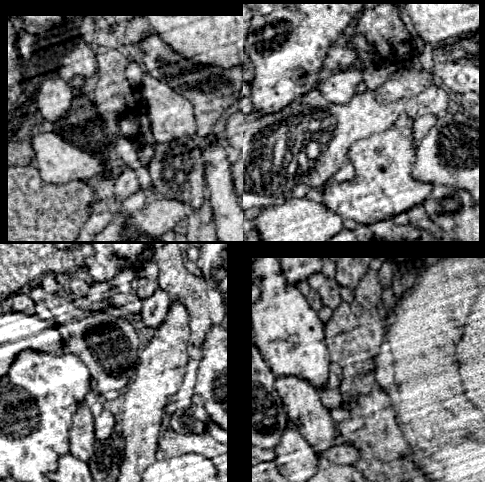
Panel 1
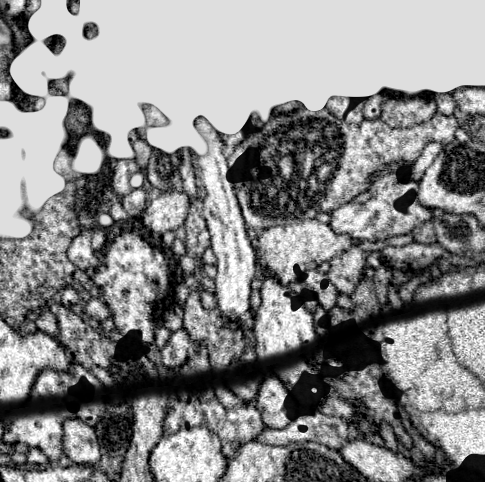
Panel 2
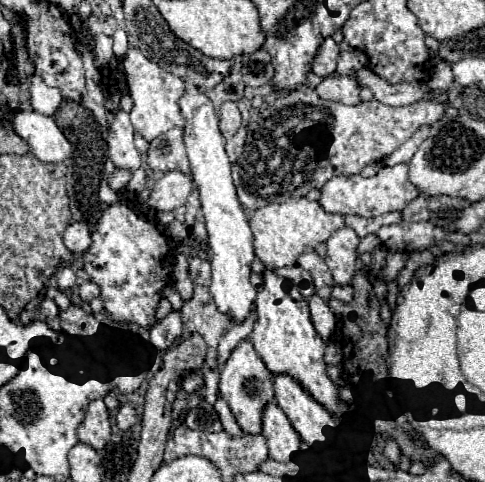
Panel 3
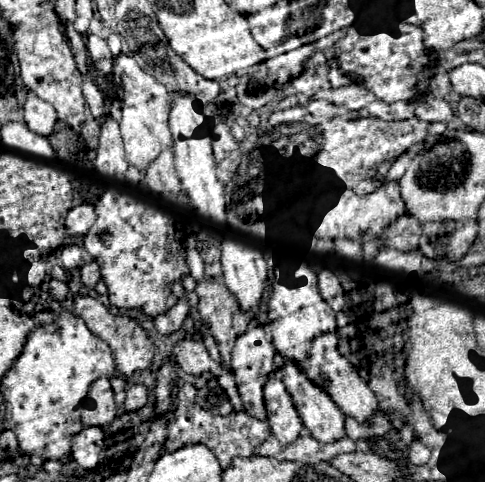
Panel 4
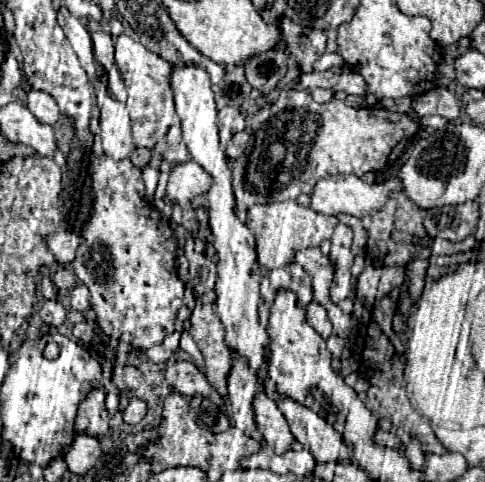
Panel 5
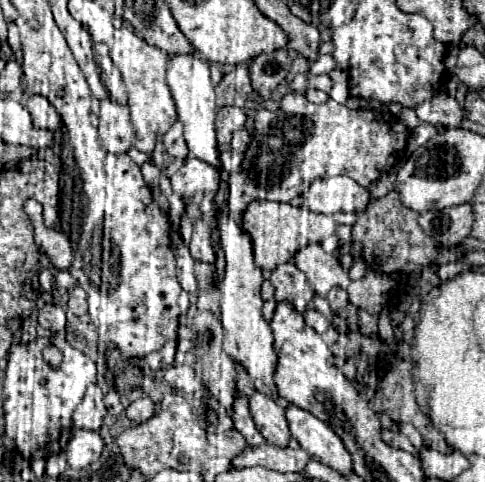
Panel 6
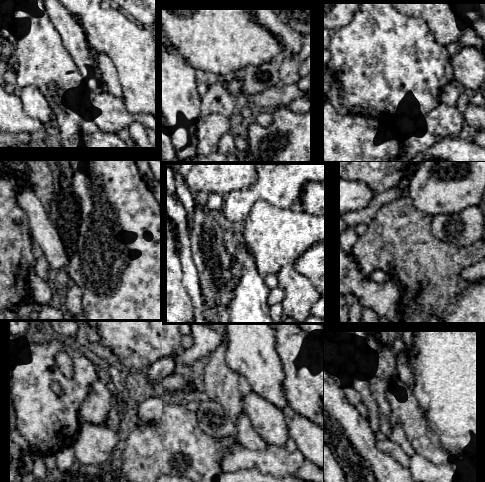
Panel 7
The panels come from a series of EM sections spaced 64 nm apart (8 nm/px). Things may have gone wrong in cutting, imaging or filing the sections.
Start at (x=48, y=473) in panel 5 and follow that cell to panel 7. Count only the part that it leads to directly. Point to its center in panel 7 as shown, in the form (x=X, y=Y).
(x=65, y=458)

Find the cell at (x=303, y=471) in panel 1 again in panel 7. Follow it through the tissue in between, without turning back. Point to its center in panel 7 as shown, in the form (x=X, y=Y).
(x=268, y=422)

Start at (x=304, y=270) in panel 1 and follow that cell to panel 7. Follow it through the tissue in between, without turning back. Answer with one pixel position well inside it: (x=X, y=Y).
(x=277, y=236)

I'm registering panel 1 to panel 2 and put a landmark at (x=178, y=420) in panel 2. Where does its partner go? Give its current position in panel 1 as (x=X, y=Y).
(x=167, y=449)

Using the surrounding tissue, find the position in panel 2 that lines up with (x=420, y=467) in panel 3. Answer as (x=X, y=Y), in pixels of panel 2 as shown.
(x=416, y=448)

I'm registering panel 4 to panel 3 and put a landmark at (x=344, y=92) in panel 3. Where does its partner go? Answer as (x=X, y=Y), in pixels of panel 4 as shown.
(x=339, y=107)

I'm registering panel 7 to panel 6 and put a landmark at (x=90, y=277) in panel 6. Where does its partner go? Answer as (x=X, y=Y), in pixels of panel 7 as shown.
(x=88, y=274)

